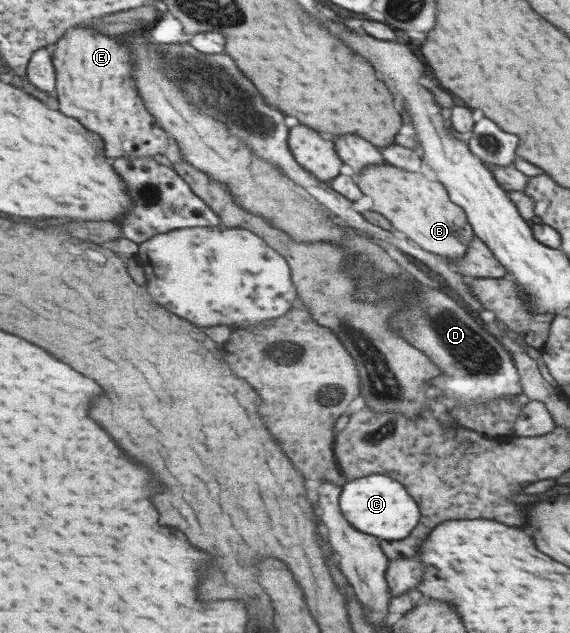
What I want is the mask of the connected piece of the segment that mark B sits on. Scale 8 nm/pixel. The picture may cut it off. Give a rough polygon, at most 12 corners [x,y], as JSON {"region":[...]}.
{"region":[[386,162],[354,175],[420,249],[452,261],[473,228],[424,170]]}

